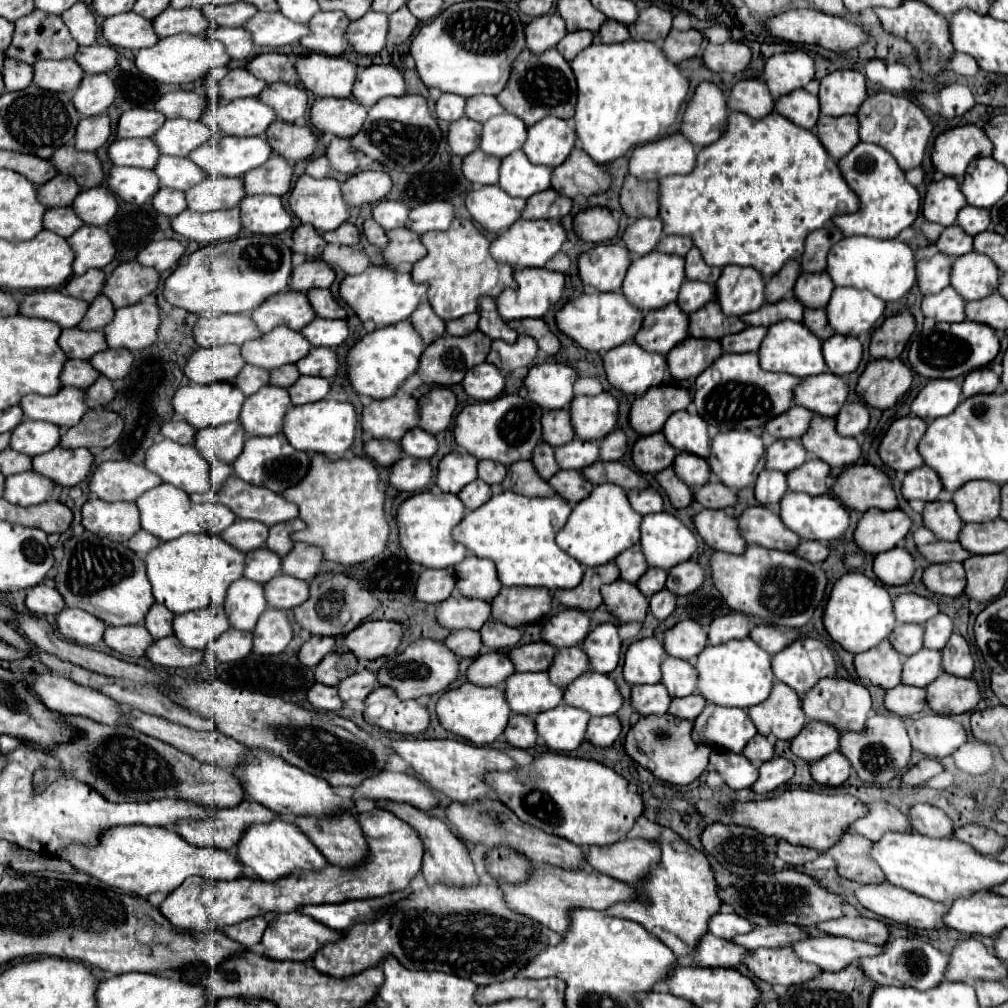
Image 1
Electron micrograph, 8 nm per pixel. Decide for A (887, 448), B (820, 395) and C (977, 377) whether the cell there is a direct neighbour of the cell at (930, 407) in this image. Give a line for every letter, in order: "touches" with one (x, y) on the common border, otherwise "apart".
A: touches (920, 417)
B: apart
C: touches (961, 388)

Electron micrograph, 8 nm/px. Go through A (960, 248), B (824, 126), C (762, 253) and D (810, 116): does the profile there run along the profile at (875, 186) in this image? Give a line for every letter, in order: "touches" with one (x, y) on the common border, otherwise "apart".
A: apart
B: touches (849, 151)
C: touches (851, 190)
D: apart

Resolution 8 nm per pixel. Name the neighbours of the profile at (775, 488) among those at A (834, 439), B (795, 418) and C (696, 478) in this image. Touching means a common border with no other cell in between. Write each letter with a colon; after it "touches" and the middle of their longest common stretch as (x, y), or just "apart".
A: apart
B: apart
C: apart

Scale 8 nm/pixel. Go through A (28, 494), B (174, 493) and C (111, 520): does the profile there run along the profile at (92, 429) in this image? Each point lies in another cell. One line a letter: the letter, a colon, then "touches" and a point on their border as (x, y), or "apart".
A: apart
B: apart
C: apart

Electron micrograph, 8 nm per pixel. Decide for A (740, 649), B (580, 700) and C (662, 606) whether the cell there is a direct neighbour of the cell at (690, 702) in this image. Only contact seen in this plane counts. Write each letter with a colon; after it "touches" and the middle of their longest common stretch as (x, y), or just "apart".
A: touches (703, 696)
B: apart
C: apart

